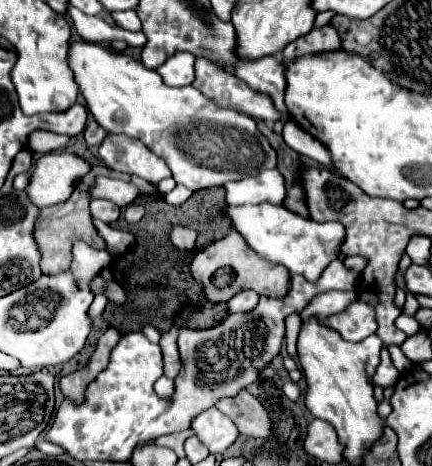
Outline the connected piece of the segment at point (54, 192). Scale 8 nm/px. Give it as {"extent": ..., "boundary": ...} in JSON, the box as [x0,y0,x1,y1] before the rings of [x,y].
{"extent":[27,152,89,208],"boundary":[[[51,152],[35,160],[31,180],[27,186],[27,196],[37,204],[37,208],[53,206],[65,202],[75,182],[89,172],[89,164],[75,154]]]}

